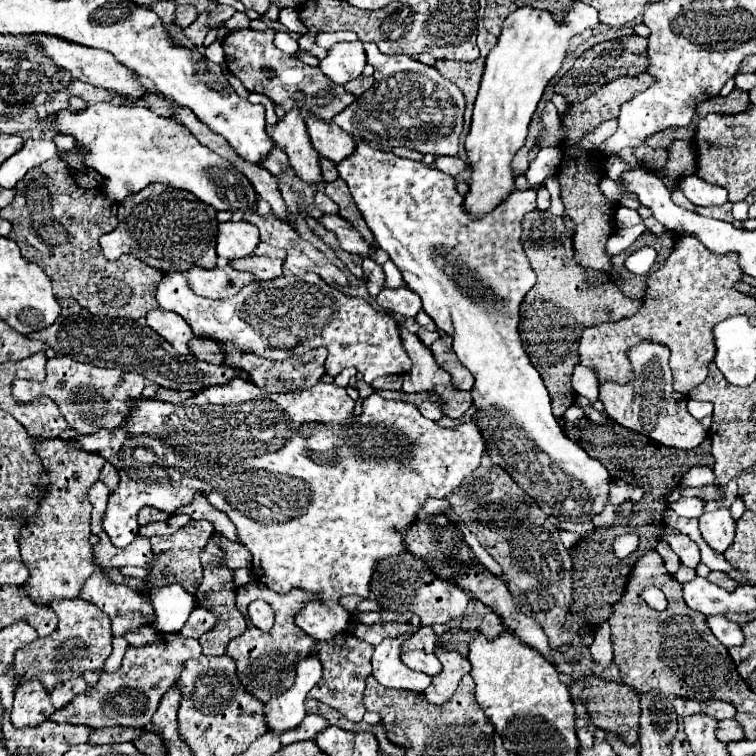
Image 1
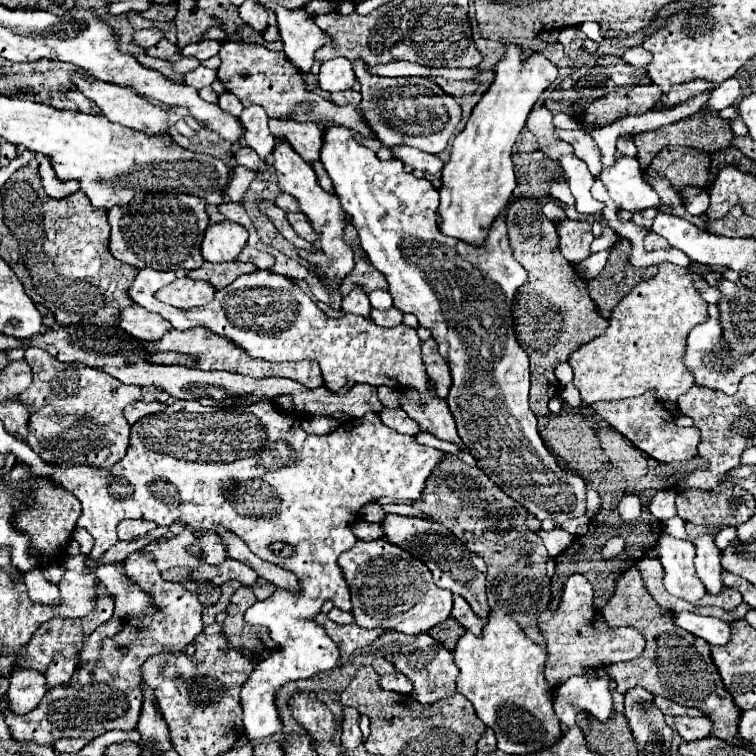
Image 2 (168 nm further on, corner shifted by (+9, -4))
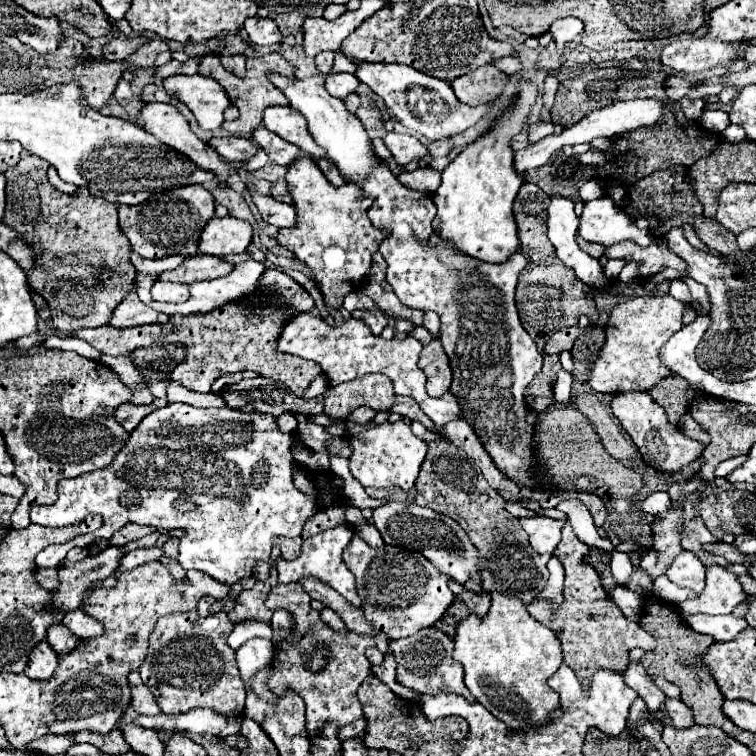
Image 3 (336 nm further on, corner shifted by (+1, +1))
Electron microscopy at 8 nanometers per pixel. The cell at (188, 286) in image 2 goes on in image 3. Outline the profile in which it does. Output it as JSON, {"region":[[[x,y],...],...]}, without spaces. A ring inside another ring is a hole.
{"region":[[[157,281],[157,283],[151,287],[151,297],[153,297],[153,301],[183,303],[183,301],[187,301],[187,297],[189,297],[189,289],[187,289],[187,285]]]}

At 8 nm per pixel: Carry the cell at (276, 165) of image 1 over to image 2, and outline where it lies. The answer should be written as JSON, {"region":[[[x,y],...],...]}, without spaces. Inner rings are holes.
{"region":[[[243,146],[243,148],[235,150],[233,156],[235,156],[235,162],[237,162],[237,164],[241,164],[241,166],[253,170],[253,172],[263,172],[263,170],[267,168],[267,162],[261,160],[261,158],[257,156],[257,152],[255,152],[253,148],[249,148],[249,146]]]}

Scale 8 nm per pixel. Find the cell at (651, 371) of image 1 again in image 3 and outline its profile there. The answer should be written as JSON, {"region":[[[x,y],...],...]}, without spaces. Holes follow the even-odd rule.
{"region":[[[631,391],[631,393],[615,395],[611,409],[613,409],[613,415],[619,419],[619,423],[623,425],[623,429],[633,439],[633,443],[637,445],[643,461],[657,471],[677,473],[681,471],[681,467],[695,461],[703,451],[703,445],[699,445],[699,441],[685,439],[683,433],[679,433],[679,427],[667,421],[667,415],[663,413],[663,409],[659,409],[659,405],[655,405],[651,395],[645,391]]]}

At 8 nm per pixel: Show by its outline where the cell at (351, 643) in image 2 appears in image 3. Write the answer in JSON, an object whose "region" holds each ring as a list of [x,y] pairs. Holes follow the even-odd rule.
{"region":[[[279,583],[277,587],[271,589],[271,593],[265,599],[267,609],[289,611],[295,621],[293,639],[279,641],[273,645],[275,659],[271,661],[271,675],[267,679],[267,689],[273,691],[277,697],[283,695],[285,689],[293,689],[295,693],[299,693],[307,705],[307,731],[311,737],[315,737],[325,721],[335,721],[337,727],[343,727],[363,717],[361,705],[357,701],[357,689],[367,679],[371,665],[363,657],[363,649],[375,643],[371,641],[371,637],[355,637],[355,633],[351,631],[337,633],[329,625],[321,625],[319,613],[309,607],[309,601],[311,597],[303,591],[299,583],[287,583],[287,585]],[[319,643],[329,649],[329,657],[323,671],[311,671],[309,657]]]}

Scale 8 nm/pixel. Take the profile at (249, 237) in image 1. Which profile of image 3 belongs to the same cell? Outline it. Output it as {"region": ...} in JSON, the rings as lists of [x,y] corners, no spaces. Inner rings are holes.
{"region":[[[211,217],[199,237],[199,253],[225,257],[239,255],[251,243],[251,225],[235,217]]]}

